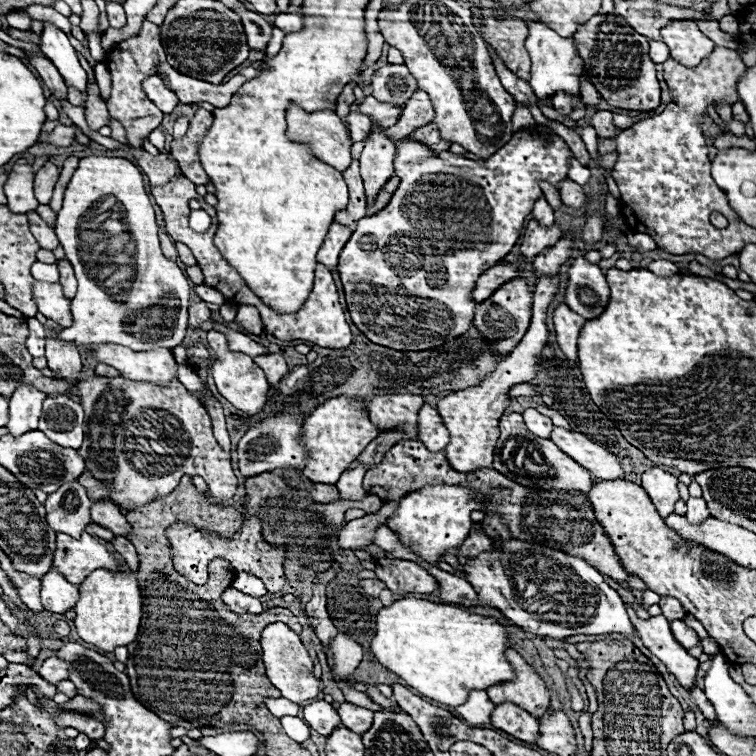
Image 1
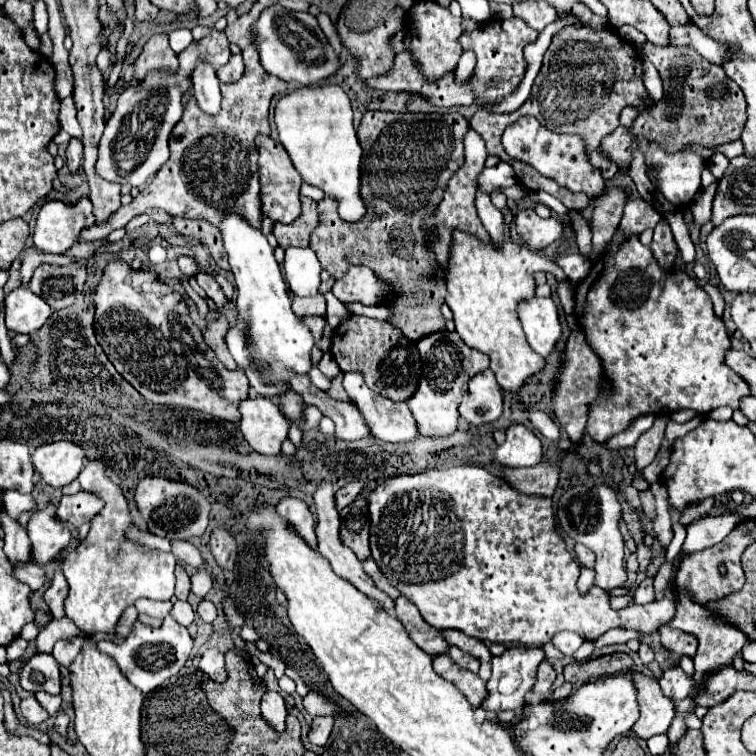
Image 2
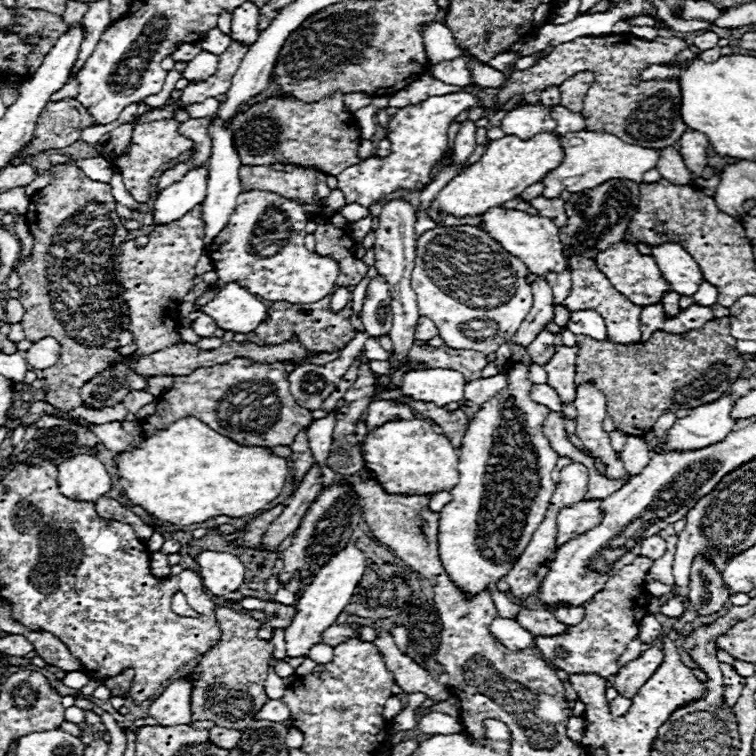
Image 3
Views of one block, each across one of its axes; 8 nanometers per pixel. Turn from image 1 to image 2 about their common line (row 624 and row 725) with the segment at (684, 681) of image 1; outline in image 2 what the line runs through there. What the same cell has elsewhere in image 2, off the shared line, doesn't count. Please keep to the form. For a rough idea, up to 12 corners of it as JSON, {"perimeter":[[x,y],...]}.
{"perimeter":[[634,674],[642,740],[666,734],[676,714],[654,678]]}

